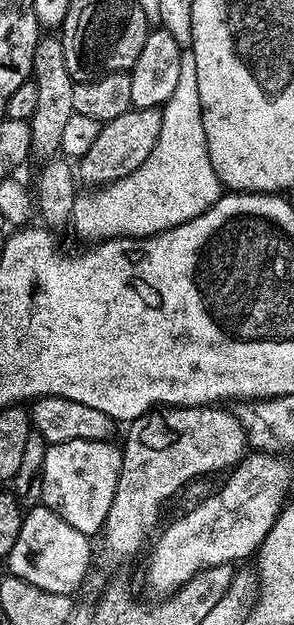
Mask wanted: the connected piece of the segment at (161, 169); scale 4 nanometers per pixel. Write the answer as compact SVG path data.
M192 50L182 51L179 62L179 82L171 98L161 108L161 129L159 138L149 157L129 176L119 178L113 184L107 184L98 190L91 190L87 196L74 195L69 224L85 242L112 240L119 236L144 238L157 236L171 230L188 220L194 220L203 214L223 195L223 185L217 177L215 166L211 164L207 150L207 134L203 126L203 114L199 102L199 74L195 72L195 54Z

